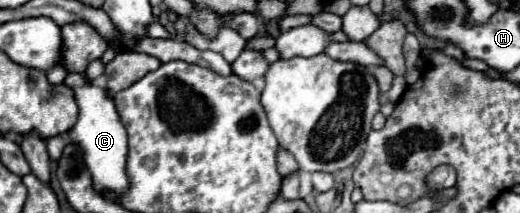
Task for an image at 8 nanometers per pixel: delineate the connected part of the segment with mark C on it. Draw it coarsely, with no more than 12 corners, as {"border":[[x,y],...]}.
{"border":[[67,72],[67,132],[99,194],[129,190],[127,130],[107,88]]}

